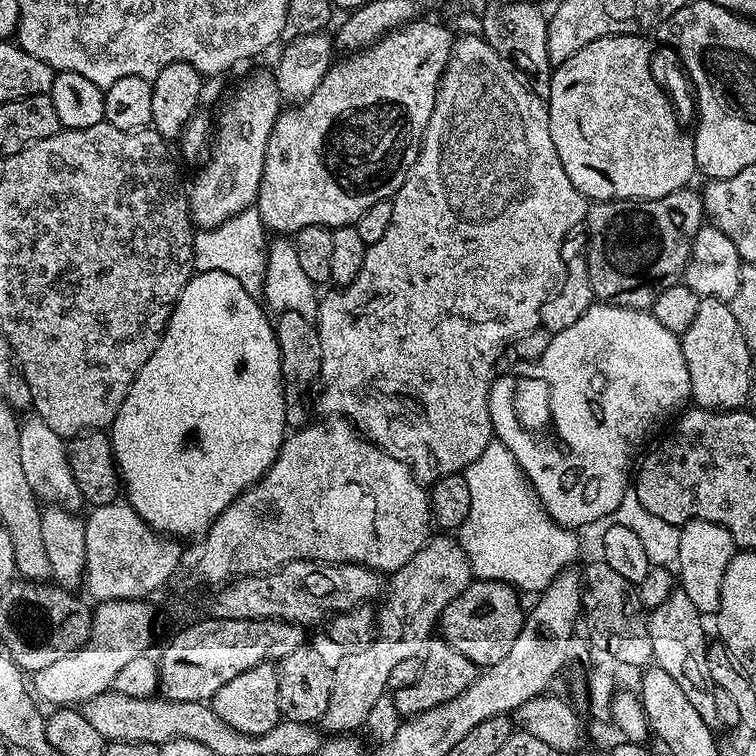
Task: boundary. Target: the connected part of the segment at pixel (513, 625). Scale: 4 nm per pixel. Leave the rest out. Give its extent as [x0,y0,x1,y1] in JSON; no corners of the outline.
[439,579,526,669]

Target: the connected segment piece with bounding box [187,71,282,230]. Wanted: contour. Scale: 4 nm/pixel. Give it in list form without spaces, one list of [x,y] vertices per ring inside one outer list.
[[[271,71],[256,72],[240,84],[232,101],[220,116],[220,125],[215,125],[214,139],[210,144],[212,157],[208,165],[190,184],[188,215],[197,229],[217,228],[222,222],[234,218],[242,210],[253,207],[262,182],[262,170],[266,158],[266,146],[274,130],[274,122],[282,111],[282,97]]]

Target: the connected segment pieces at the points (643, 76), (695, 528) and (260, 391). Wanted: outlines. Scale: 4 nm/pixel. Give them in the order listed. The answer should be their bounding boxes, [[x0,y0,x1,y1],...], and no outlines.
[[546,36,697,201],[676,520,737,614],[110,270,286,538]]

